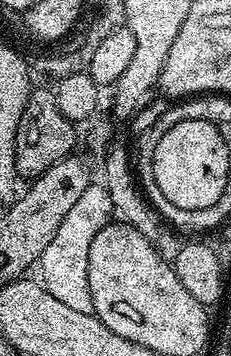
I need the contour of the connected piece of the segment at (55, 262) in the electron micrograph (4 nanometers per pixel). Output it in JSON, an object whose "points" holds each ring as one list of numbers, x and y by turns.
{"points":[[93,182,86,188,84,194,77,198,77,203,69,213,65,214,64,221,57,228,57,234,45,248,44,254,37,268,41,270,40,281,44,288,49,290,53,298,70,307,74,311,93,314,92,291,89,290,88,258,89,248,93,238,100,233,105,225,112,221,112,198,102,184]]}

